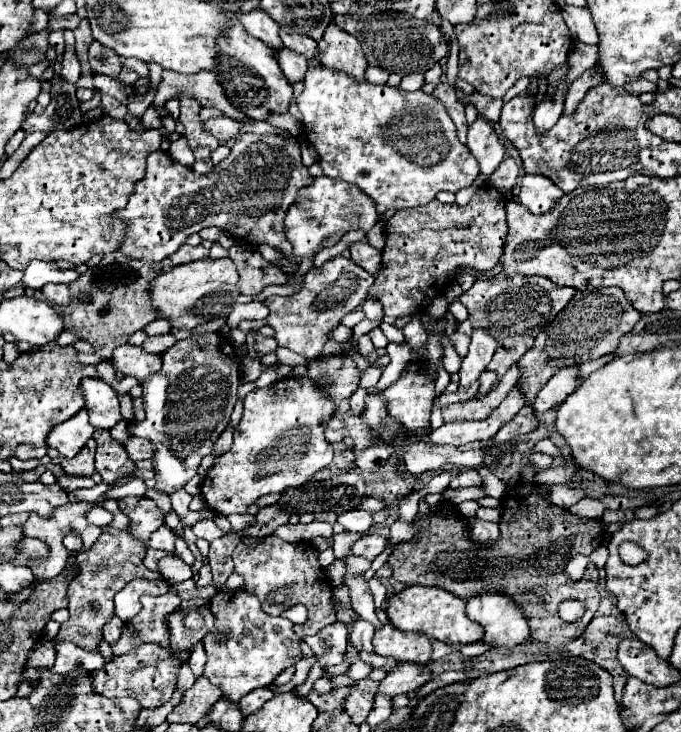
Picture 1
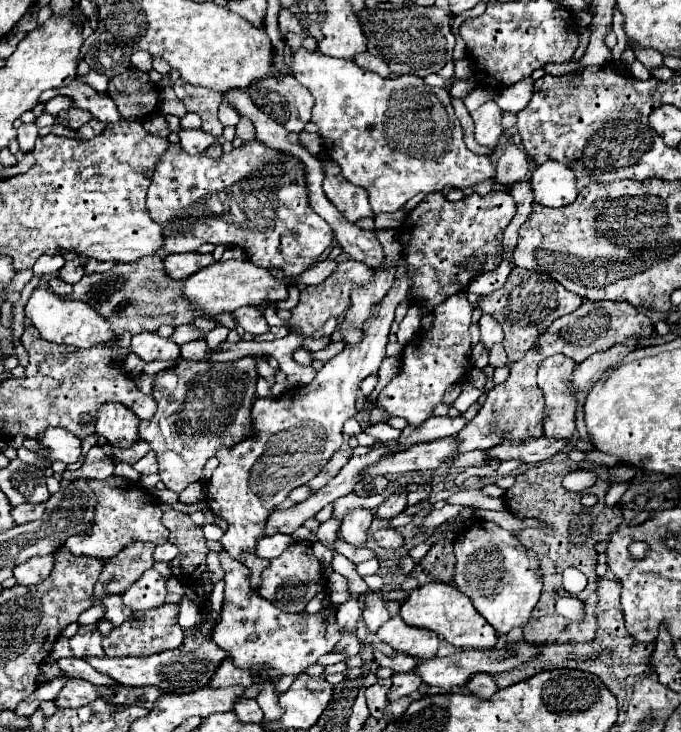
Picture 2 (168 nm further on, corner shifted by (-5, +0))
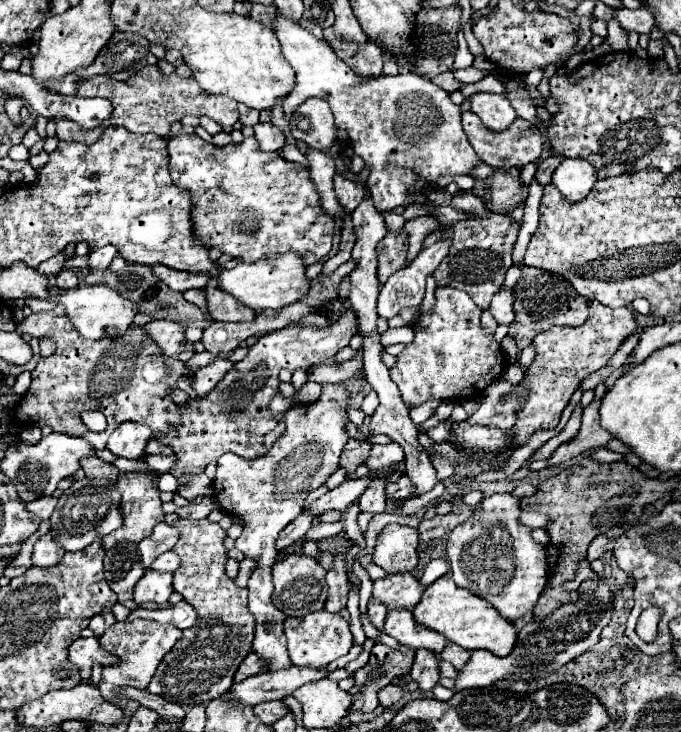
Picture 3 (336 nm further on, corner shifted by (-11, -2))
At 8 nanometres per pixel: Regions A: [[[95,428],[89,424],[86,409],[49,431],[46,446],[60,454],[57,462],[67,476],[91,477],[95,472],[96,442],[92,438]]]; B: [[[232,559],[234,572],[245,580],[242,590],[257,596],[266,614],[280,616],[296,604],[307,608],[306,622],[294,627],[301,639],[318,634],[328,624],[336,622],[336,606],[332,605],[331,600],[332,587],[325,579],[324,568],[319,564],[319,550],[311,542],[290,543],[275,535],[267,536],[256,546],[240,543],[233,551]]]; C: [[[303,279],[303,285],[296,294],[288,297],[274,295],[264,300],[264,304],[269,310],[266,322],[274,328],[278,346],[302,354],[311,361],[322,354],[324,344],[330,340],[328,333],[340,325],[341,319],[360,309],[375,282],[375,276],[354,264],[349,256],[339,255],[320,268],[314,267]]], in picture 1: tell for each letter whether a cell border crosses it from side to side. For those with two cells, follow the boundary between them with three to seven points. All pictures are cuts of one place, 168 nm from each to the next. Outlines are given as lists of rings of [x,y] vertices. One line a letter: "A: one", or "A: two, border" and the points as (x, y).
A: two, border (91, 436), (73, 457), (60, 457)
B: one
C: one

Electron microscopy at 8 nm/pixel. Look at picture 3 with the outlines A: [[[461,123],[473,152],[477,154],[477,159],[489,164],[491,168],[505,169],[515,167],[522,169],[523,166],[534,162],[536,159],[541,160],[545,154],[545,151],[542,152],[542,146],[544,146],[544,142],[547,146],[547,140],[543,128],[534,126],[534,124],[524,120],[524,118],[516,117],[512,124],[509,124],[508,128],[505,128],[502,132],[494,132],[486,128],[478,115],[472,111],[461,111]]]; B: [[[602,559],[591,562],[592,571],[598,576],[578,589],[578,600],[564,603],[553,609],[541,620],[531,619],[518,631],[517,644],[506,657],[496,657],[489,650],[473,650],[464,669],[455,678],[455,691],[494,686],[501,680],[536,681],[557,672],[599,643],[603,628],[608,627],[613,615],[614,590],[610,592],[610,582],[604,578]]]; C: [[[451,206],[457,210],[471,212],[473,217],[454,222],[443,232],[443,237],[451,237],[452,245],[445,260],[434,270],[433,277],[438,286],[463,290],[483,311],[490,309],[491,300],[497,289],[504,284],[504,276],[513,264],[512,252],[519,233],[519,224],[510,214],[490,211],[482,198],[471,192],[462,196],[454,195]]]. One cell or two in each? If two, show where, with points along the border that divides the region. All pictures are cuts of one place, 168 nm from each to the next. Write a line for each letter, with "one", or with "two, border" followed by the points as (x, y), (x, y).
A: one
B: one
C: one

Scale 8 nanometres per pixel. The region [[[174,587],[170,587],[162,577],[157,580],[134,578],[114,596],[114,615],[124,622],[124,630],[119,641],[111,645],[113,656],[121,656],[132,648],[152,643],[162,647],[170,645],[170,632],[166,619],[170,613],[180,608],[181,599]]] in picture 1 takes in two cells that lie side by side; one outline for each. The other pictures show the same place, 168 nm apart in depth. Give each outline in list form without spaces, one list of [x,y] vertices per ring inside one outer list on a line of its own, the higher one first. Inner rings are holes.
[[[162,577],[157,580],[134,578],[114,596],[114,615],[126,623],[141,610],[143,595],[163,595],[170,590],[170,584]]]
[[[174,587],[163,595],[143,595],[138,614],[124,623],[119,641],[111,645],[113,656],[121,656],[132,648],[152,643],[162,647],[170,645],[170,632],[166,619],[180,608],[181,599]]]

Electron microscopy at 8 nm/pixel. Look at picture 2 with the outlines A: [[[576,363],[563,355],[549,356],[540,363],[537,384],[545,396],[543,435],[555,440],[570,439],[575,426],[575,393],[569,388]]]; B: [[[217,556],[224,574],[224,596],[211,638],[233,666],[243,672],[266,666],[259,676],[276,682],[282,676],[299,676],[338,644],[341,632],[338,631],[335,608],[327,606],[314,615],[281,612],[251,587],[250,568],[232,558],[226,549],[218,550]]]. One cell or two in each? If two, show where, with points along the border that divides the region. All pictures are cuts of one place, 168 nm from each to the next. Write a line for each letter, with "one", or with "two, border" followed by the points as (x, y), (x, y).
A: one
B: one

